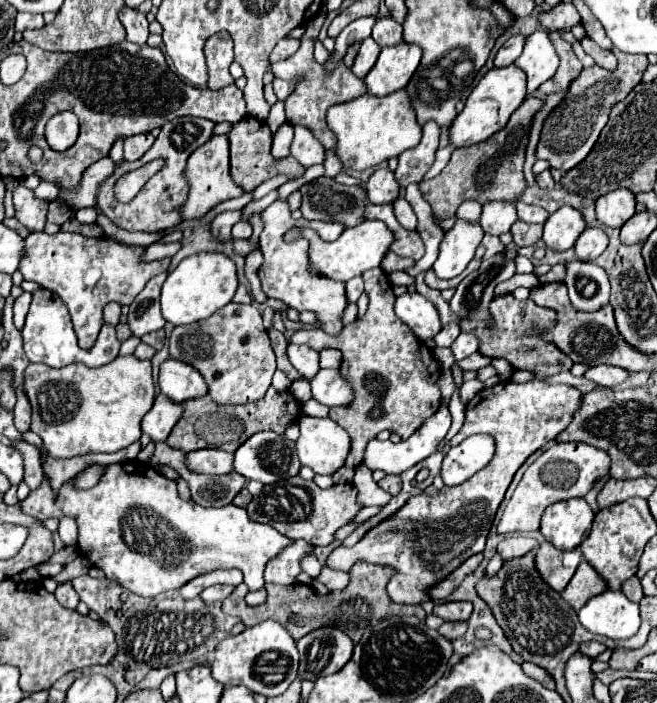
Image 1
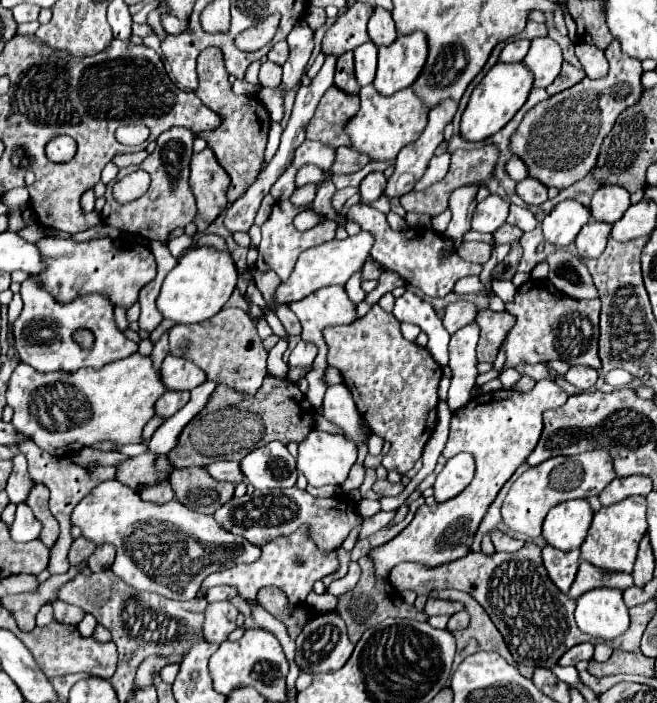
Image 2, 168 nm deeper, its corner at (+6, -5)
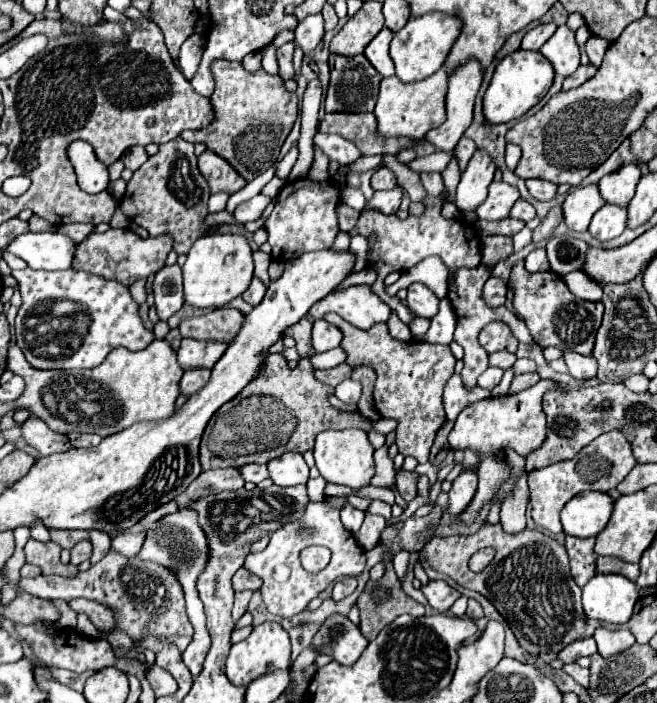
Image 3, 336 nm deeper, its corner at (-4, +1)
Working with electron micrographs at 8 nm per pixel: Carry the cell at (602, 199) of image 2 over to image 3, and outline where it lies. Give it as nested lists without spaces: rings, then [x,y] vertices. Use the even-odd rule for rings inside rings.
[[[631,162],[627,166],[619,168],[617,172],[603,176],[599,180],[599,192],[605,198],[605,202],[627,206],[633,198],[633,192],[635,192],[639,178],[641,178],[639,164]]]

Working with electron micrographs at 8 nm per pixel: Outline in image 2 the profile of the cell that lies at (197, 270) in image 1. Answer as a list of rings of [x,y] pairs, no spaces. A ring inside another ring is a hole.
[[[191,248],[185,256],[179,258],[177,266],[163,280],[157,310],[163,318],[173,320],[175,324],[195,324],[215,316],[237,284],[237,268],[229,252],[219,252],[213,248]]]

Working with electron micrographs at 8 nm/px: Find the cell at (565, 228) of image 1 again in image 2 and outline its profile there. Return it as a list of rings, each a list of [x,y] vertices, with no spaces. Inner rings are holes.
[[[563,200],[541,222],[543,238],[557,248],[567,248],[589,220],[591,212],[583,204],[575,200]]]

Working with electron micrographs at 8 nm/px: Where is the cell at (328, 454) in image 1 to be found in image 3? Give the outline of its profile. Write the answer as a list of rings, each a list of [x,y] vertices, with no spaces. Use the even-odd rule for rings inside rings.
[[[349,428],[349,430],[325,430],[315,440],[315,462],[321,472],[321,476],[331,484],[341,484],[353,490],[359,490],[363,486],[369,486],[373,474],[375,474],[375,462],[373,462],[373,446],[367,440],[365,430]]]

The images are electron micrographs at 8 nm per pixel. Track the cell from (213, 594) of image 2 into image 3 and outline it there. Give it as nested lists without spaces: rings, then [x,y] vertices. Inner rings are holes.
[[[239,568],[233,576],[233,588],[235,590],[259,590],[263,580],[259,576],[253,576],[249,570]]]

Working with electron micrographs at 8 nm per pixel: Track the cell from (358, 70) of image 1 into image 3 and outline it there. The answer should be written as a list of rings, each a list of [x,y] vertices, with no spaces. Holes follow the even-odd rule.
[[[383,28],[365,48],[365,56],[367,60],[375,66],[375,70],[381,74],[381,76],[391,76],[395,74],[395,66],[393,66],[393,60],[389,56],[389,44],[391,44],[391,38],[393,38],[393,32],[389,28]]]

